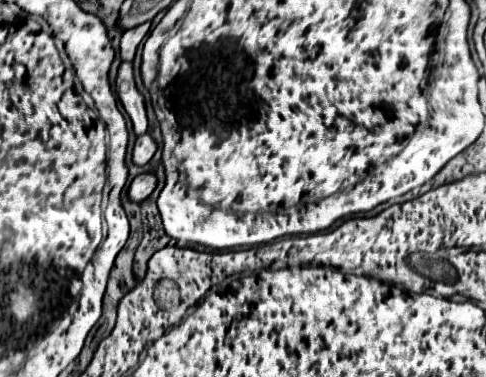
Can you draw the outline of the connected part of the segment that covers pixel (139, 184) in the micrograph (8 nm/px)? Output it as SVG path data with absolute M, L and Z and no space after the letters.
M139 174L137 178L133 178L129 190L127 190L127 196L131 202L143 202L155 188L157 184L157 178L153 174Z

